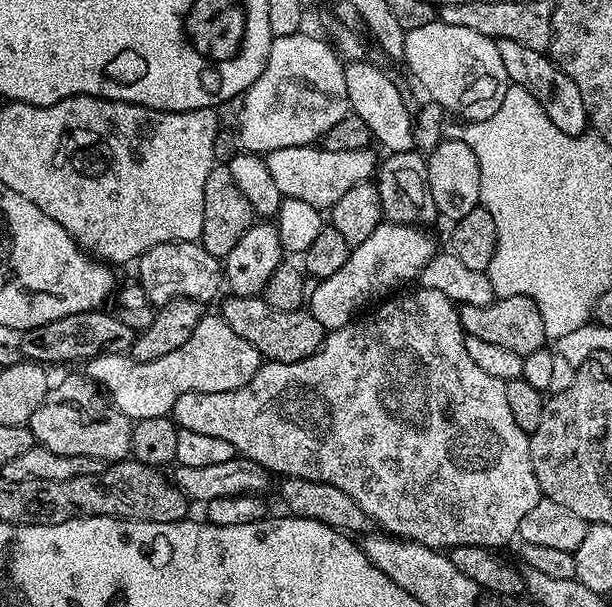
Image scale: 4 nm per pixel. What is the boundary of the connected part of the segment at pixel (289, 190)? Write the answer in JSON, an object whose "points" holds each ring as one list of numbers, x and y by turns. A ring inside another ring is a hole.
{"points":[[314,144,279,148,264,155,264,160,267,169,271,171,272,178,275,179,275,185,279,187,282,199,303,200,304,203,313,205,320,212,325,212,332,208,350,188,355,188,355,184,363,184,374,177,379,165,379,158,378,155,373,155,371,151,372,149,366,148,355,152,327,152,320,145]]}

